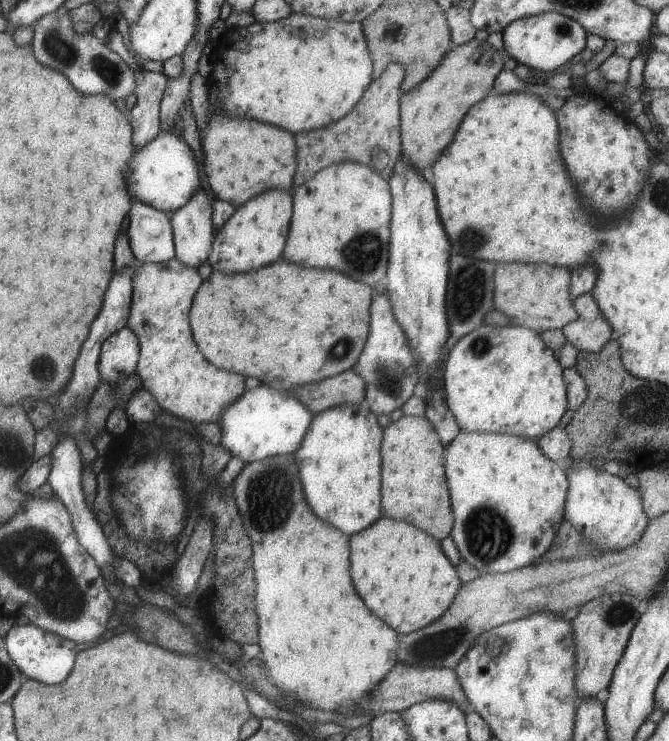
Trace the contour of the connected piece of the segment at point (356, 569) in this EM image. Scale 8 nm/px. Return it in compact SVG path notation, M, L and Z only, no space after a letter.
M381 516L369 528L349 536L349 548L349 574L355 592L395 632L411 632L433 622L460 587L456 568L443 556L439 542L405 522Z

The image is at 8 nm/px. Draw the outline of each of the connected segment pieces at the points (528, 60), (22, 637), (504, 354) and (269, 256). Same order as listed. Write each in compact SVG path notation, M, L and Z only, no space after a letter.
M554 11L522 17L503 28L504 50L517 64L537 72L557 71L585 48L588 33L585 28L563 14Z
M33 624L13 625L3 640L7 654L24 677L35 681L39 680L43 684L63 682L73 666L73 658L75 658L77 650L85 648L85 646L79 646L58 634L37 628Z
M513 324L497 328L479 325L473 332L457 339L447 353L442 372L444 397L460 430L505 433L538 440L558 427L564 412L568 410L566 397L569 394L561 376L561 366L540 336L526 327Z
M267 190L245 204L235 207L233 214L217 229L209 249L208 262L219 272L249 272L271 264L281 256L291 218L291 192Z

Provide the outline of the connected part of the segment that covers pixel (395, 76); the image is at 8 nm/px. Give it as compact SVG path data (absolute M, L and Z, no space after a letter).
M389 64L379 78L369 82L357 104L345 114L343 118L335 120L333 124L321 126L317 130L299 132L295 134L297 144L297 166L293 172L293 186L299 186L307 178L311 178L319 168L333 164L333 162L357 162L375 170L371 156L375 148L381 148L387 153L389 162L385 168L378 170L378 174L386 181L389 180L397 158L400 157L400 108L399 100L402 96L400 86L404 78L404 69L399 64Z

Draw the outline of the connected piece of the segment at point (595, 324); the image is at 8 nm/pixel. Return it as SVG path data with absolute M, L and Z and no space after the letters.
M590 293L581 294L572 301L573 315L561 327L566 342L577 352L598 352L613 338L609 324L605 322Z

